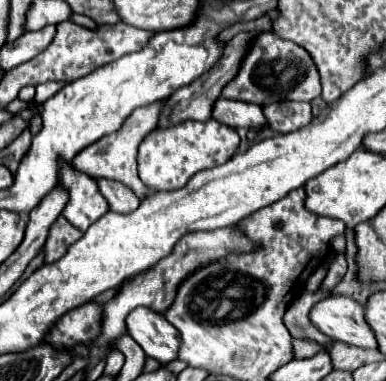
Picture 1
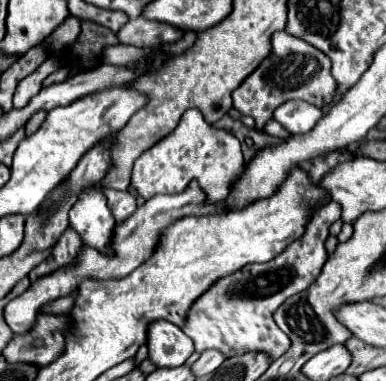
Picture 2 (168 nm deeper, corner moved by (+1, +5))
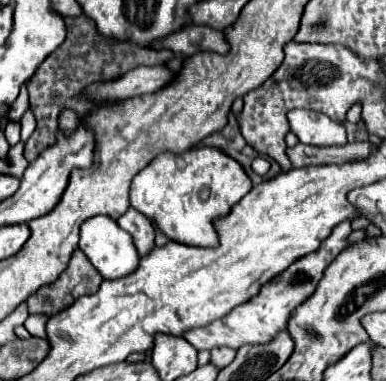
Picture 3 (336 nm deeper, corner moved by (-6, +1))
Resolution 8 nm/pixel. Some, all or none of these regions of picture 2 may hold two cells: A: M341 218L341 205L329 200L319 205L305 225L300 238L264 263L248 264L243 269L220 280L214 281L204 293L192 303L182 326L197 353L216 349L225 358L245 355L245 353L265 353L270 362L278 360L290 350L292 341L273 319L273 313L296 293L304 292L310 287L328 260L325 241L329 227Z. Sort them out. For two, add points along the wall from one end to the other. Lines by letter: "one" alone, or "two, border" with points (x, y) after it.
A: one

